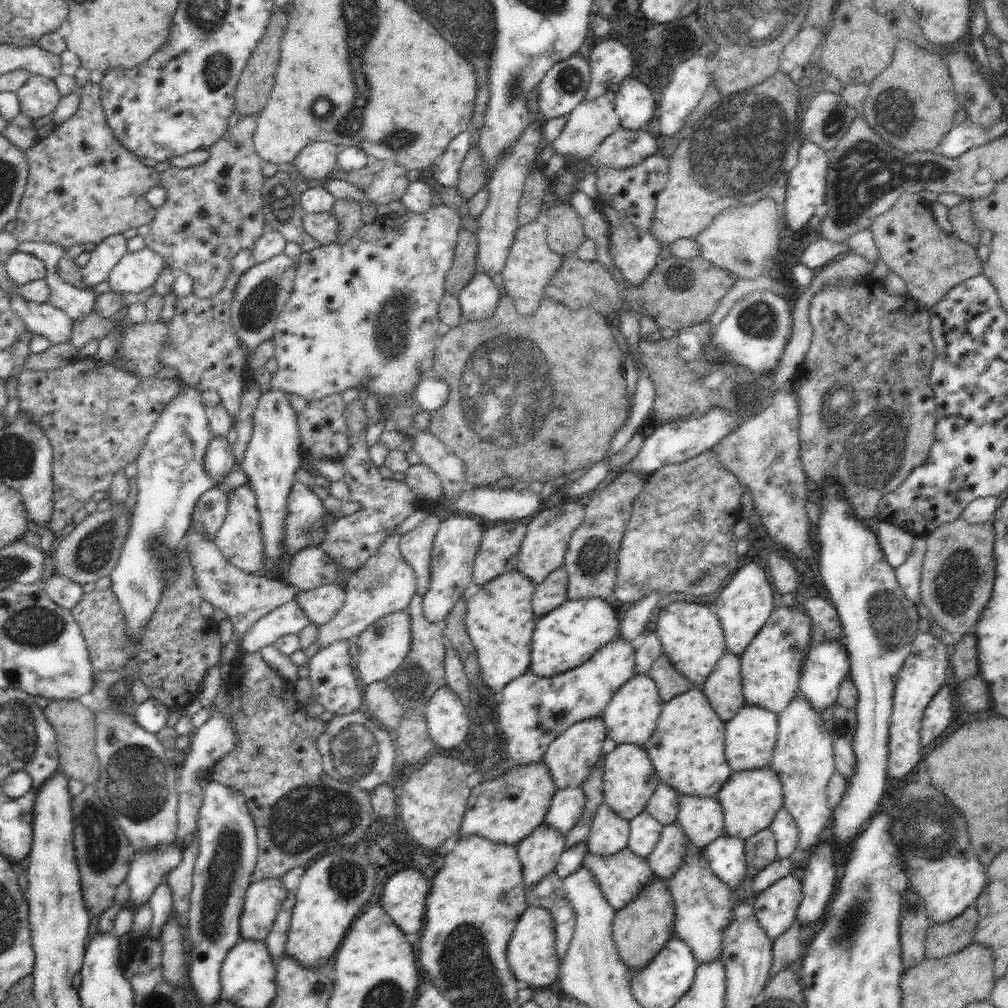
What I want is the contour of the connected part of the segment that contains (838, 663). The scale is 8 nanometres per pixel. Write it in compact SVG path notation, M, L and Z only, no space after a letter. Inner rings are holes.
M844 638L822 642L807 652L799 693L822 714L823 710L837 703L840 686L849 677L850 670Z

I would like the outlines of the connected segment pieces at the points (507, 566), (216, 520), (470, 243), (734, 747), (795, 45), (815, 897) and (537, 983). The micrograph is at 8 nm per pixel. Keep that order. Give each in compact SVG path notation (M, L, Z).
M505 521L500 526L487 530L484 534L478 555L473 567L473 584L479 588L488 582L499 578L508 572L517 569L518 554L527 532L526 524L516 524L513 521Z
M219 485L203 493L198 500L194 514L201 519L210 540L215 539L225 522L229 496L227 486Z
M465 228L459 230L453 266L445 281L445 290L450 295L460 292L472 281L476 270L477 234Z
M745 705L725 723L725 758L733 773L769 767L777 742L778 714L761 707Z
M816 26L802 27L800 32L786 44L779 70L789 75L798 66L806 67L816 46L824 39L825 31L822 28L816 28Z
M819 843L799 869L803 898L796 918L801 926L818 922L825 915L824 910L835 892L836 868L832 856L832 848Z
M528 907L518 920L507 947L507 962L514 977L529 988L547 989L558 980L560 960L555 950L556 918L542 907Z

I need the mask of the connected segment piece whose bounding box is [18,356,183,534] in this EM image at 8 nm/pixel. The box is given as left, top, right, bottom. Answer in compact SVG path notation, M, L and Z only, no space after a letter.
M76 356L58 369L26 369L18 376L19 409L31 423L39 424L53 449L53 512L47 524L52 533L58 534L64 530L73 522L74 514L82 509L96 492L108 492L114 476L130 464L137 463L160 414L182 392L183 382L178 376L164 380L149 377L142 382L124 369L95 361L94 357Z

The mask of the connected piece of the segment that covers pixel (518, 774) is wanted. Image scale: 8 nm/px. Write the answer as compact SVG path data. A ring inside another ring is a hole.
M541 762L517 765L498 779L480 783L471 790L458 837L478 834L494 843L518 845L544 824L557 792L548 766Z

